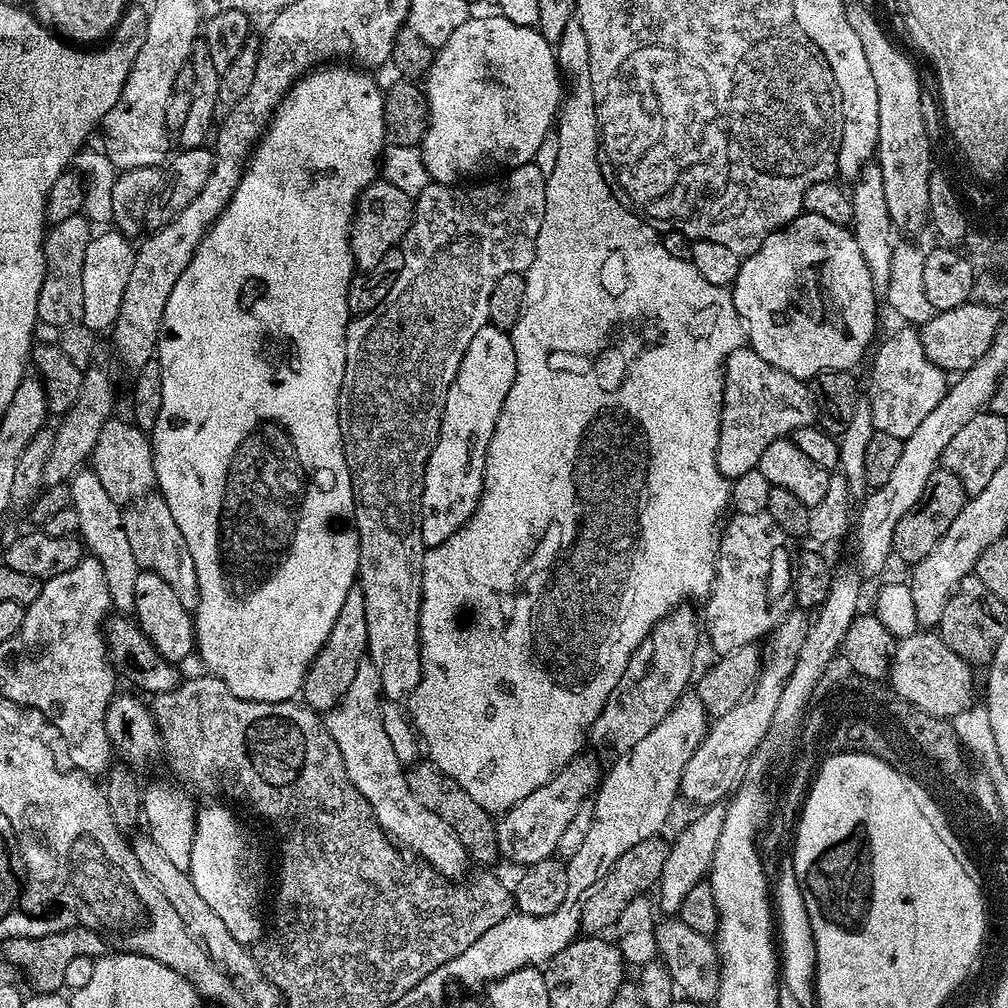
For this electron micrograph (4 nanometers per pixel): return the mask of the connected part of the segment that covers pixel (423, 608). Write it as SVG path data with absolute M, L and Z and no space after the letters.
M562 162L558 165L560 172L549 171L546 176L546 210L542 218L542 226L538 230L538 242L534 250L534 262L530 262L524 277L524 297L522 298L522 310L518 322L510 329L512 345L514 346L514 358L516 359L516 373L514 382L510 386L510 394L506 394L506 402L502 406L502 414L498 414L498 422L494 426L494 434L490 438L490 446L486 450L486 466L484 467L484 489L480 495L478 506L474 514L458 529L446 542L427 549L424 553L424 565L422 566L422 602L420 603L420 681L410 697L412 712L410 708L410 719L426 749L426 756L438 770L442 770L478 806L482 806L490 814L503 814L513 808L526 794L538 790L538 786L545 784L548 779L555 776L569 760L577 755L580 743L589 735L592 723L598 718L598 714L604 709L604 704L610 698L614 686L622 678L630 658L636 647L646 638L646 634L653 626L668 615L681 607L680 604L687 596L707 597L712 591L712 584L716 580L716 555L720 545L720 534L722 521L725 519L724 508L730 504L730 481L718 470L716 461L716 446L718 434L720 433L720 409L723 403L724 392L724 361L731 354L733 348L741 347L742 325L740 317L734 314L732 307L731 291L720 286L708 284L706 278L694 270L687 260L673 258L666 254L661 233L653 228L647 220L640 219L635 212L623 210L617 193L600 192L600 179L606 174L594 174L592 162Z

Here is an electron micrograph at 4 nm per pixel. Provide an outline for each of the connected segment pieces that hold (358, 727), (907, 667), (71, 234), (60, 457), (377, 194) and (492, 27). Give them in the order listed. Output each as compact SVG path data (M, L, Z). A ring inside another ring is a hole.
M365 658L360 661L350 681L350 690L342 694L342 698L323 717L322 723L342 754L350 782L370 806L372 816L384 835L393 845L417 852L421 856L419 859L441 877L456 878L452 876L463 870L466 861L462 842L446 826L446 822L438 818L438 814L430 814L430 810L426 810L426 806L410 794L405 765L398 762L398 754L394 754L390 738L386 738L386 730L382 727L381 703L382 678L378 674L378 666Z
M918 630L899 641L895 659L896 688L931 712L950 712L956 702L964 703L967 692L977 695L978 684L972 681L973 665L958 658L958 654L954 654L954 650L950 650L950 646L946 646L944 639L935 631Z
M85 216L65 218L51 225L44 238L44 277L38 294L36 311L41 325L49 324L53 330L79 324L82 320L82 268L87 244L94 237L94 228Z
M89 367L84 372L78 400L59 421L60 429L55 429L53 446L42 472L44 488L68 484L72 475L89 463L94 446L98 442L98 434L102 434L102 426L113 415L112 407L116 404L116 392L112 389L112 376L106 369L96 367Z
M383 178L373 180L356 199L352 214L352 229L348 231L348 241L355 267L367 270L378 266L383 256L403 241L409 226L412 224L414 211L413 197L402 194L398 186L390 186Z
M493 14L493 16L480 16L470 18L462 26L458 26L458 30L454 30L454 34L450 34L450 38L442 45L441 48L433 55L432 65L426 77L426 95L428 97L428 129L424 135L424 142L420 148L422 158L426 162L426 170L429 177L438 184L455 185L459 176L467 174L471 168L479 166L483 160L493 160L496 164L505 164L505 169L511 170L522 166L523 164L531 164L537 159L536 151L544 144L544 139L548 136L548 131L553 131L554 125L557 123L558 117L562 112L562 105L566 99L566 84L562 79L560 65L556 62L556 53L553 45L542 35L536 28L527 28L526 26L518 26L514 22L510 22L504 16Z

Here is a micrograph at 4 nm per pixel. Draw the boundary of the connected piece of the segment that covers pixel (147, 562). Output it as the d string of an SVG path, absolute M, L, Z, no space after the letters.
M149 494L127 505L123 514L126 539L141 571L158 574L164 582L169 583L182 606L190 612L195 611L198 582L194 558L190 558L190 546L186 546L186 538L182 538L182 530L178 530L178 522L174 522L174 514L170 514L170 506L166 506L163 496Z

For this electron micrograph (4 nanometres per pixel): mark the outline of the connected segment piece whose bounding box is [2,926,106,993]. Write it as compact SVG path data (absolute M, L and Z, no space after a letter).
M83 926L54 930L45 936L14 936L3 941L3 959L9 960L13 968L19 970L33 984L37 993L59 993L64 988L66 966L74 958L90 956L99 958L105 955L106 945L102 937L94 930Z

